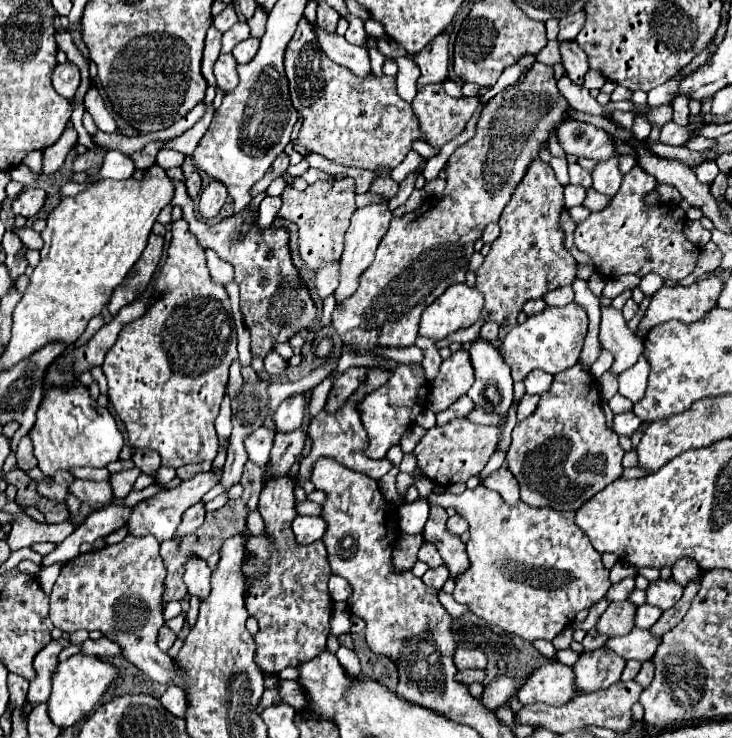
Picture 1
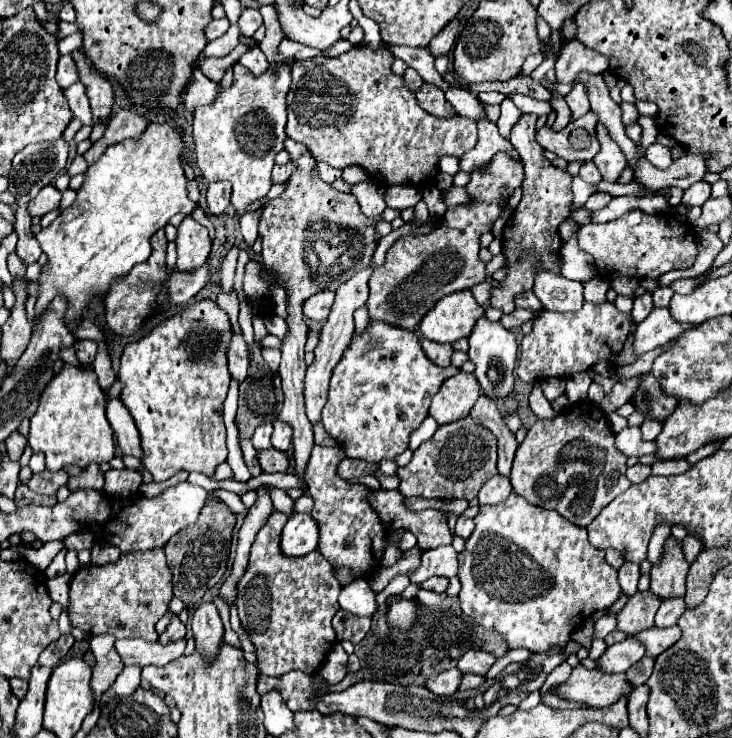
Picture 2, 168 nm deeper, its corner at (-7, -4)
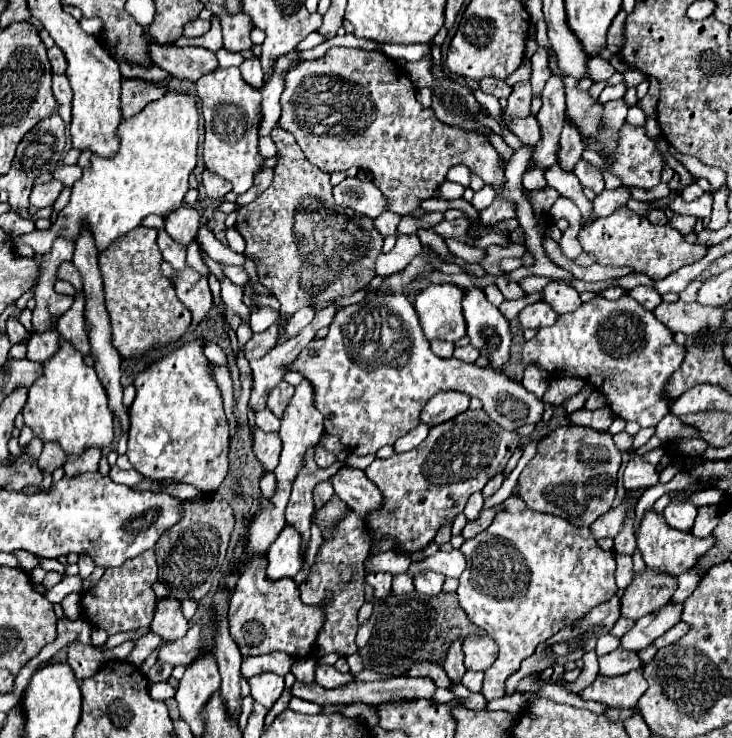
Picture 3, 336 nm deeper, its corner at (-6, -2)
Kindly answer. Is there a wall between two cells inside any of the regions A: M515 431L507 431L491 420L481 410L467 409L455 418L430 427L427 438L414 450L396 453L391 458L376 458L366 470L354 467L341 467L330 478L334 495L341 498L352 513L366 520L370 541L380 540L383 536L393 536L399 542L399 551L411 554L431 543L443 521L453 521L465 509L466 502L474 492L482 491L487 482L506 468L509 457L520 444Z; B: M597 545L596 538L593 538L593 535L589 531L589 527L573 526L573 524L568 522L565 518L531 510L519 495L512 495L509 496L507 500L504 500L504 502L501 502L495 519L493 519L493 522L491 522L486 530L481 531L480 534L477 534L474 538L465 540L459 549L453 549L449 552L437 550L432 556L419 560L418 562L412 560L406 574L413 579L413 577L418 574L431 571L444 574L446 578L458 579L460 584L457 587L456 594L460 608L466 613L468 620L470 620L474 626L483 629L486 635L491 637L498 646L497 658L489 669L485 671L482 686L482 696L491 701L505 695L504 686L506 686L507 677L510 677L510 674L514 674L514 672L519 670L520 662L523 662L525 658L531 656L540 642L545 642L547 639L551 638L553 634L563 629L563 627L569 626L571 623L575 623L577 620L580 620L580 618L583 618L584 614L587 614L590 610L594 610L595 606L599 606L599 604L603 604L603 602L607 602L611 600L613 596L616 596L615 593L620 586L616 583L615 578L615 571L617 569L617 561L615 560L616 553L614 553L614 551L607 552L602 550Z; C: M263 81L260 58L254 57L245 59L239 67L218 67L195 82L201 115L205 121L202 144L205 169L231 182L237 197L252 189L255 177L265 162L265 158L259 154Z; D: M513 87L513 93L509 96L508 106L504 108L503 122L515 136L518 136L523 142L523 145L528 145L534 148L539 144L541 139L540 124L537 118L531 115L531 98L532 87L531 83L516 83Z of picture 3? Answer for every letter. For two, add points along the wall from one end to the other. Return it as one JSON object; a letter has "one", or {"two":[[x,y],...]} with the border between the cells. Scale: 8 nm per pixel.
{"A":{"two":[[364,471],[376,485],[383,498],[382,506],[365,519]]},"B":{"two":[[458,549],[465,560],[464,569],[458,576],[458,579]]},"C":{"two":[[238,67],[242,78],[255,88],[260,89]]},"D":{"two":[[505,114],[507,119],[530,116]]}}

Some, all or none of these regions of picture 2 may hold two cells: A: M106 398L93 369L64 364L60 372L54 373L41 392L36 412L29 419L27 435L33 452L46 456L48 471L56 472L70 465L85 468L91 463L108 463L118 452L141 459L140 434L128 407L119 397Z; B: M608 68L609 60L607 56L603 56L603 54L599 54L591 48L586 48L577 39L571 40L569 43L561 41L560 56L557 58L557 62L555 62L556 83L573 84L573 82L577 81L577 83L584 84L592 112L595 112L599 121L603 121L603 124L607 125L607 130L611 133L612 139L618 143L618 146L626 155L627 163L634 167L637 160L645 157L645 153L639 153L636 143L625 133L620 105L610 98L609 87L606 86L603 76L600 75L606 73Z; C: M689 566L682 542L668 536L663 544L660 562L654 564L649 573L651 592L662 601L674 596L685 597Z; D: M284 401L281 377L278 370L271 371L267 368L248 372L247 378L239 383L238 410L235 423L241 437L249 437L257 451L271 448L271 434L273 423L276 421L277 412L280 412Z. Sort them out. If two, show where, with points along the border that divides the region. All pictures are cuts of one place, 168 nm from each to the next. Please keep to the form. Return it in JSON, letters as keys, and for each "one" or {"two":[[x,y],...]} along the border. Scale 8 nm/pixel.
{"A":{"two":[[107,400],[105,402],[104,415],[113,432],[118,451]]},"B":{"two":[[599,74],[582,71],[575,78],[576,80]]},"C":"one","D":{"two":[[273,422],[271,420],[263,421],[252,432],[251,439]]}}

